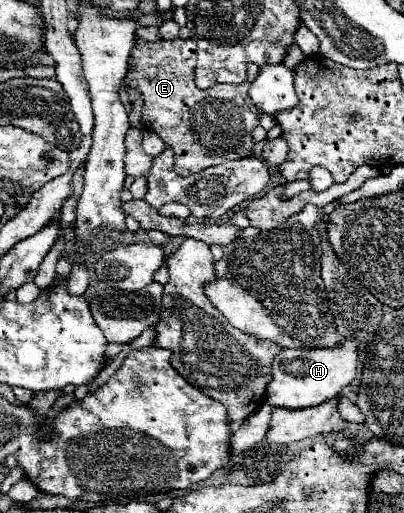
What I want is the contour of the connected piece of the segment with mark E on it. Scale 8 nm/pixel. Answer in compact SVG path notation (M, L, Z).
M137 39L129 59L133 61L127 73L129 87L137 87L145 99L143 123L173 149L177 175L187 177L205 167L251 155L255 145L251 131L259 125L259 111L251 103L247 89L257 77L259 65L249 65L249 77L241 85L217 83L207 91L199 91L193 81L197 61L193 39L161 39L155 43Z

